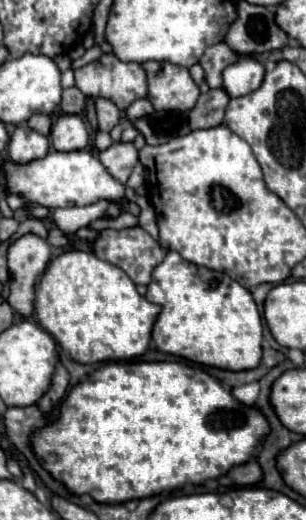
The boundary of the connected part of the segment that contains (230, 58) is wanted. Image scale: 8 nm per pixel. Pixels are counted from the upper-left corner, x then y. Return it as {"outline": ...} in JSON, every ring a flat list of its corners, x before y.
{"outline":[[218,42,214,46,208,46,200,58,200,66,204,68,204,74,206,74,206,80,210,84,211,89,220,88,222,86,222,76,220,72,232,64,236,60,236,54,224,44,224,42]]}

